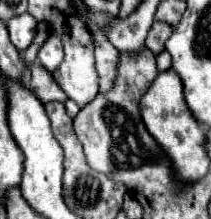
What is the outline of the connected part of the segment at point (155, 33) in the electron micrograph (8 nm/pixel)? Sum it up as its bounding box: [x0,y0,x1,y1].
[146,20,172,54]

